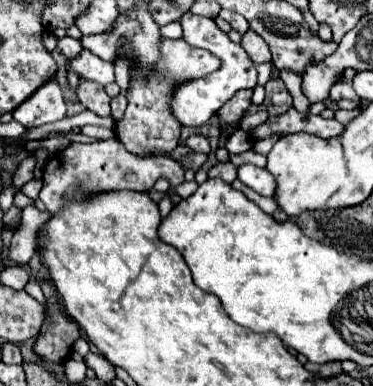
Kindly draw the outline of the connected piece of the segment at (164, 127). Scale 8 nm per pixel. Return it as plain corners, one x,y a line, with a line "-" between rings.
163,39
159,43
159,61
155,69
145,75
131,77
127,87
127,109
125,117
115,123
115,137
125,145
133,155
153,155
153,153
171,153
179,145
181,127
171,113
171,97
175,89
187,81
207,77
219,69
219,59
205,49
191,47
183,39

